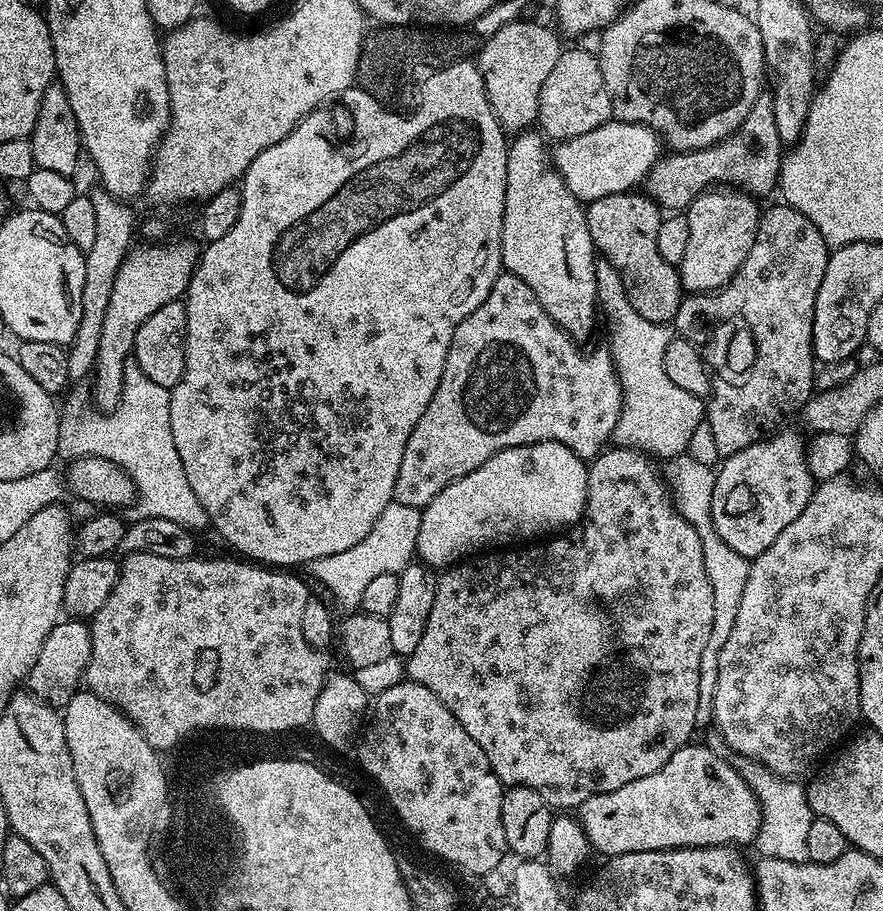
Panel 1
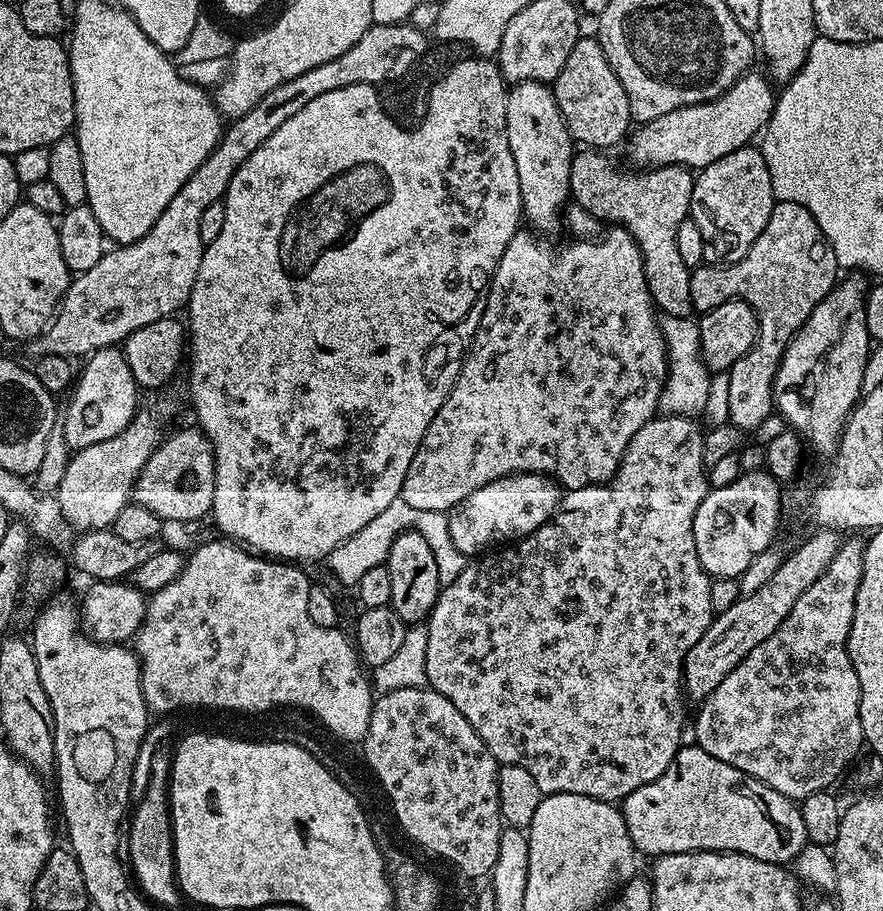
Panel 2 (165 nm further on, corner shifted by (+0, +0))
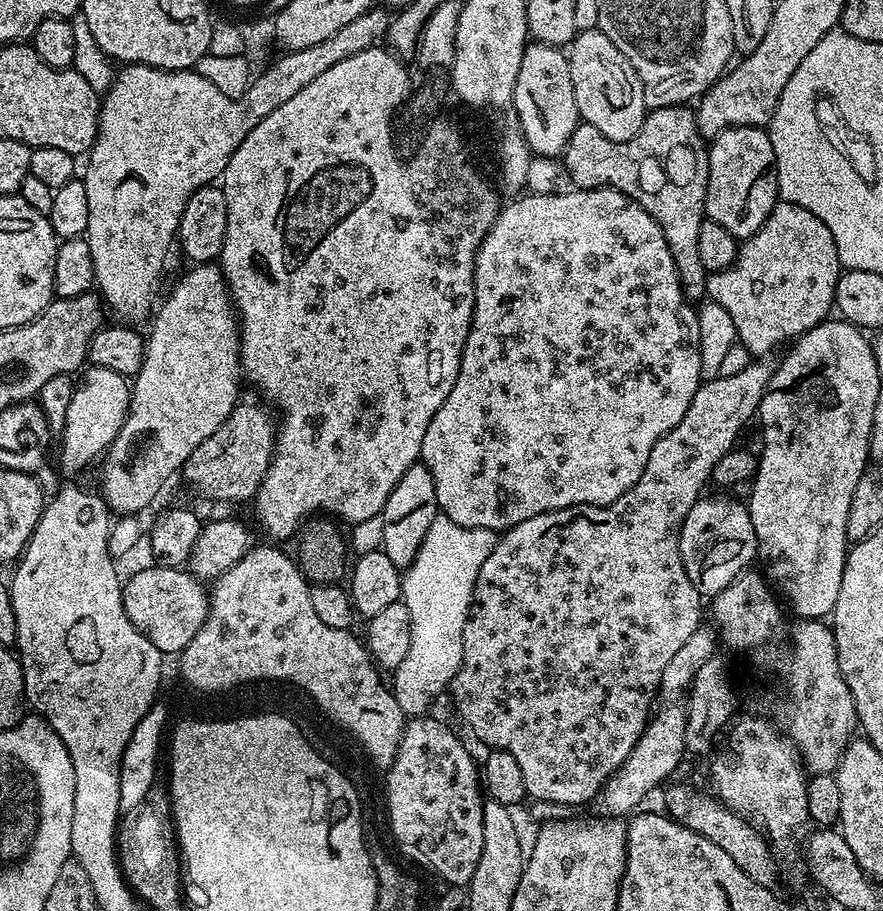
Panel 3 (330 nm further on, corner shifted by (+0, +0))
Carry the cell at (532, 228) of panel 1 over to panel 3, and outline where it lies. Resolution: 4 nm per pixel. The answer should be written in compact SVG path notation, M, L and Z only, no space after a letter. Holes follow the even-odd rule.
M532 42L524 49L518 82L514 82L511 111L516 113L520 132L533 154L556 158L563 153L570 142L570 134L574 134L582 121L578 102L574 102L568 58L557 45Z

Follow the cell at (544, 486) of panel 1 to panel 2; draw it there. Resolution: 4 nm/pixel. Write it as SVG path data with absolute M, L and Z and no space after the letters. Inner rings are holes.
M518 472L474 490L470 498L448 513L450 542L469 558L479 557L497 546L521 540L552 519L560 505L562 489L555 480L534 472Z

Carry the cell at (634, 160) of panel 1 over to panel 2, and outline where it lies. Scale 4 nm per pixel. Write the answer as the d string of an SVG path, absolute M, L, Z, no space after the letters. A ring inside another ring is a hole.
M756 71L745 72L738 78L738 82L734 82L734 86L730 86L722 95L710 102L682 106L678 110L670 110L670 114L662 114L662 118L654 118L649 124L639 125L631 133L632 145L628 148L629 158L636 163L633 165L640 170L661 168L667 164L678 164L682 168L699 170L710 166L710 162L718 162L718 158L726 158L726 154L730 154L734 150L749 147L770 122L777 97L769 77L763 71L760 71L761 73Z

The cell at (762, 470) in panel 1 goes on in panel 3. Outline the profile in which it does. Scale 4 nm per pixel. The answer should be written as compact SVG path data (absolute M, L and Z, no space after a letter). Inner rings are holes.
M701 498L686 514L680 531L682 566L686 566L686 578L697 588L701 597L717 596L730 582L740 577L748 564L757 559L754 522L750 522L747 503L736 500L707 500Z

